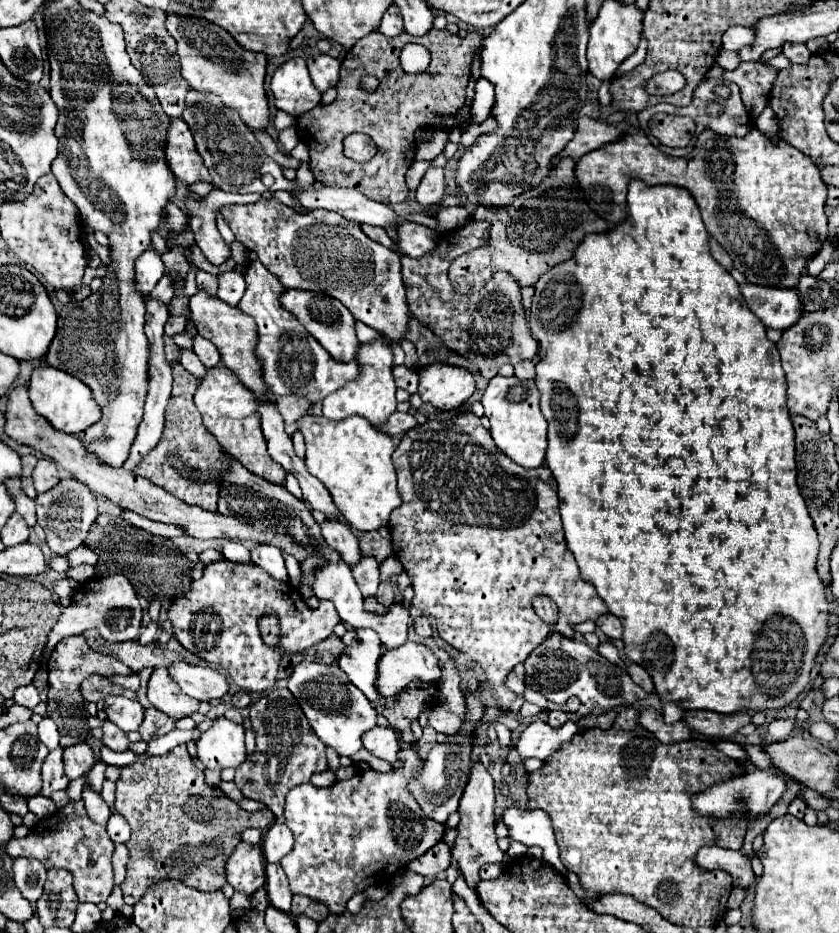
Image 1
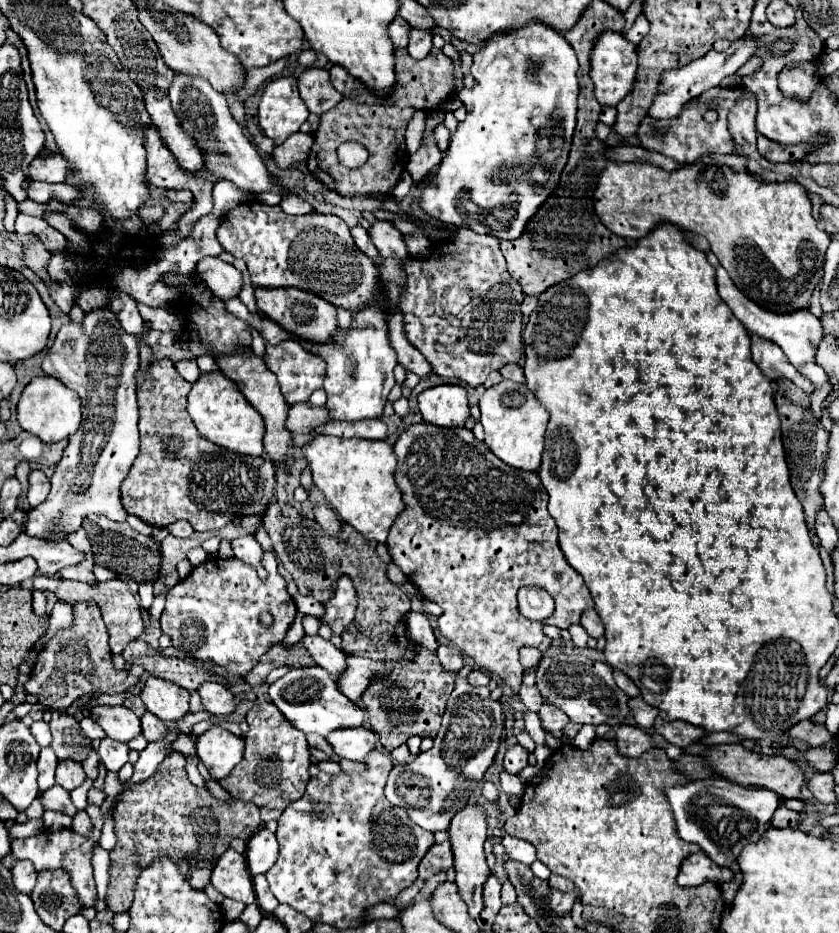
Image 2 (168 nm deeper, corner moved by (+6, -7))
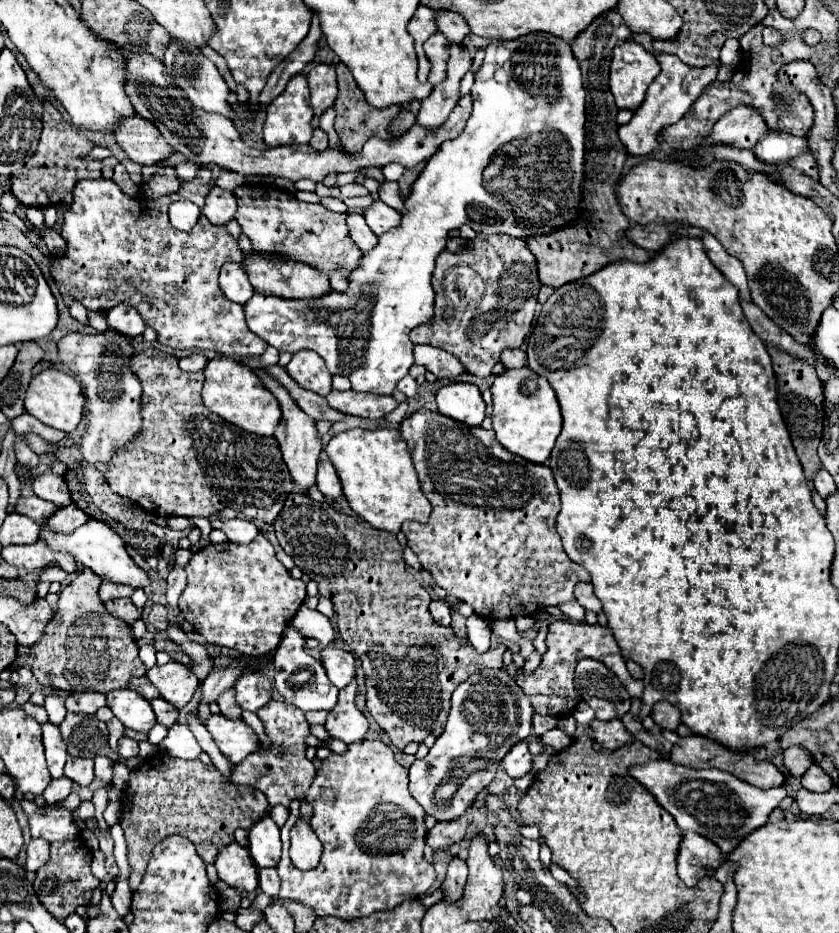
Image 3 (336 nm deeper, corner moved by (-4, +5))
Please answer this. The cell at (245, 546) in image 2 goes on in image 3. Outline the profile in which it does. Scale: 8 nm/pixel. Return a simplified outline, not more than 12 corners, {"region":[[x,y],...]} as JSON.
{"region":[[209,516],[211,528],[223,530],[229,542],[249,544],[259,534],[245,518]]}

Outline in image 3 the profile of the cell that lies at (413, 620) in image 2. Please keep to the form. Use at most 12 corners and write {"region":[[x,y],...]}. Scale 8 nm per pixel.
{"region":[[431,602],[431,616],[441,626],[451,624],[449,604]]}

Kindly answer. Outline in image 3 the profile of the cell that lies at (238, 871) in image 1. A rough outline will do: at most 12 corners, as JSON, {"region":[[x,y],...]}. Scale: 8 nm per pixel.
{"region":[[227,844],[215,858],[219,880],[253,892],[257,866],[247,848]]}

